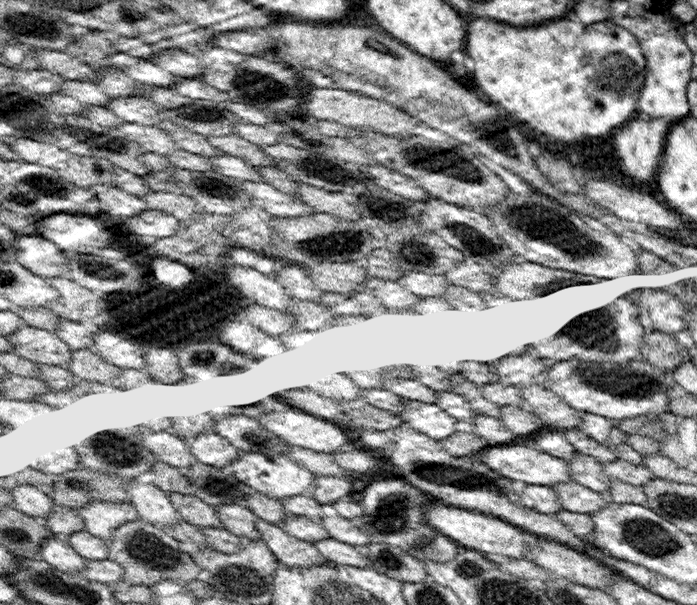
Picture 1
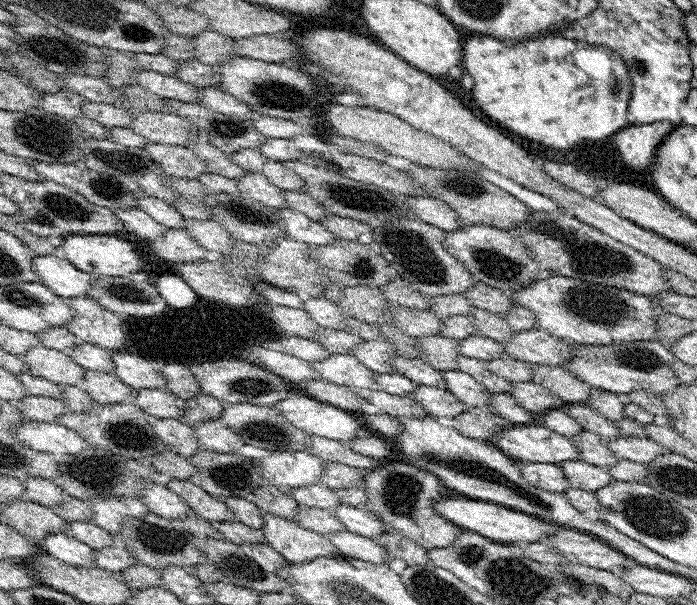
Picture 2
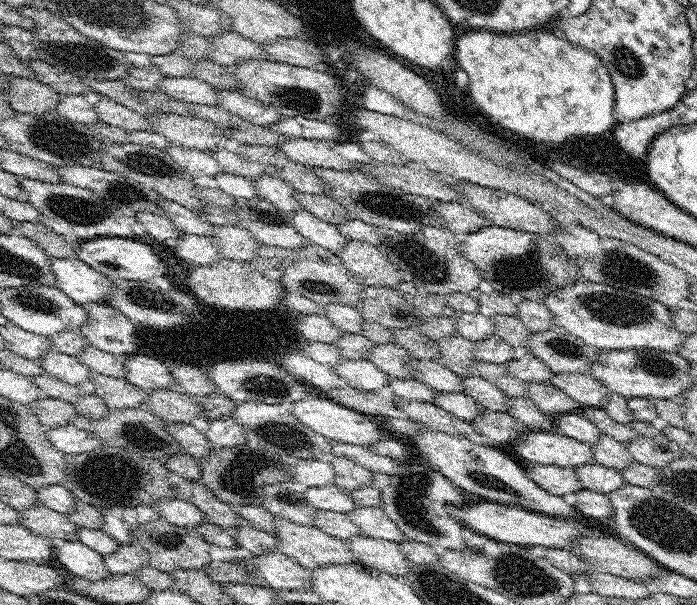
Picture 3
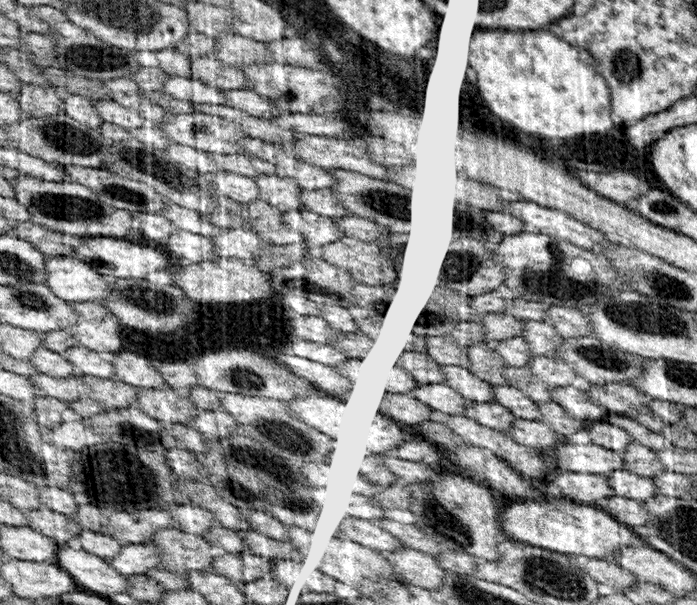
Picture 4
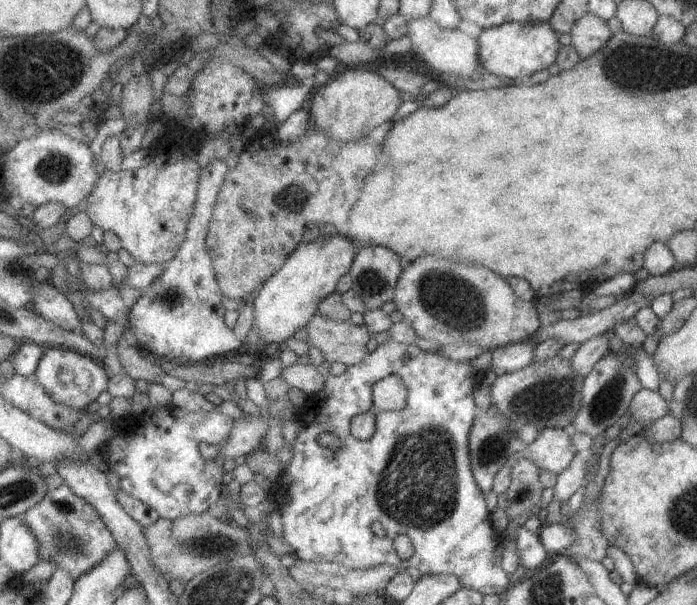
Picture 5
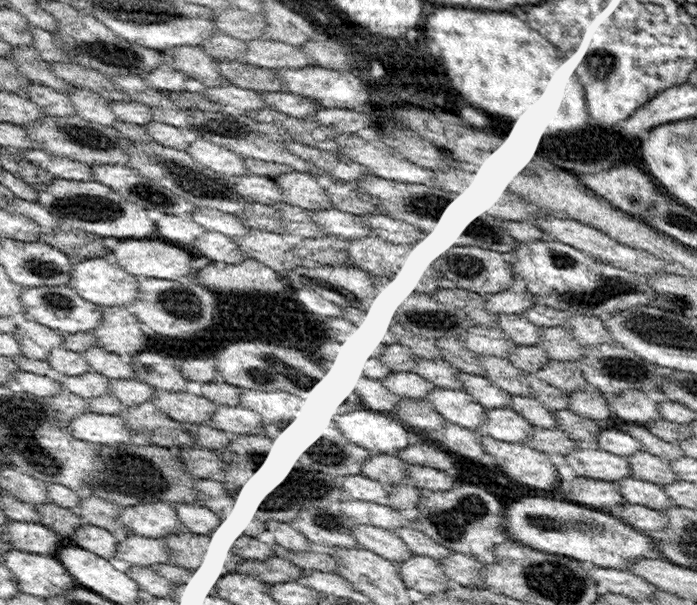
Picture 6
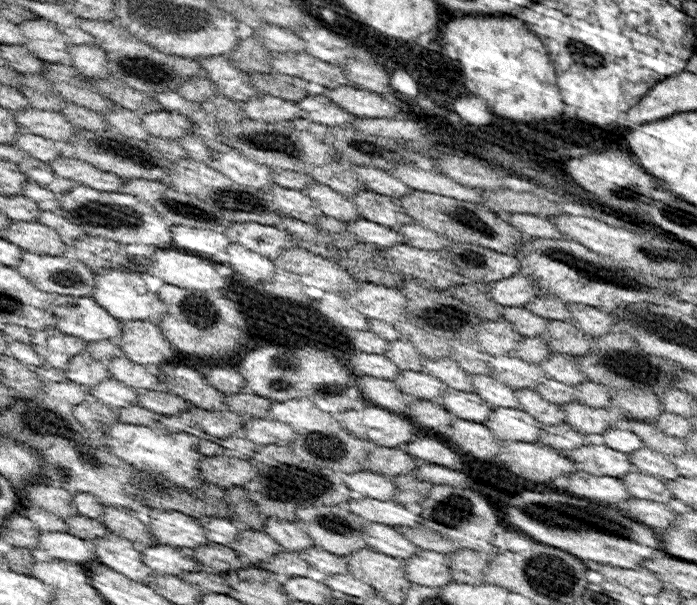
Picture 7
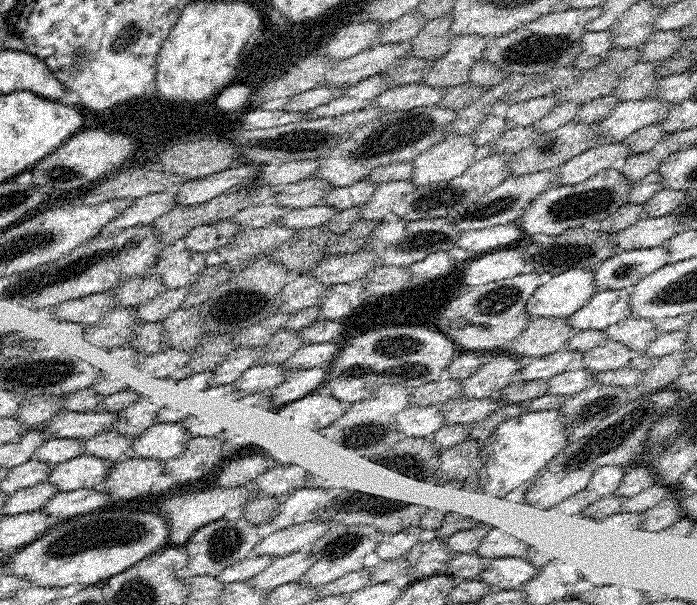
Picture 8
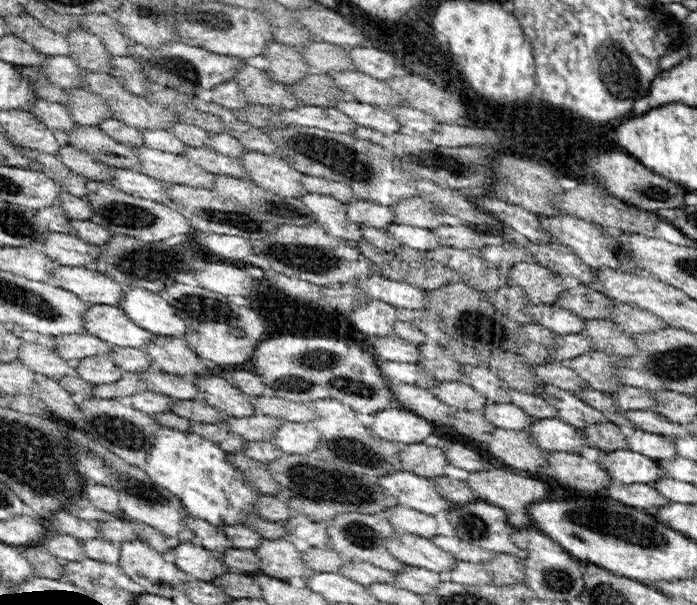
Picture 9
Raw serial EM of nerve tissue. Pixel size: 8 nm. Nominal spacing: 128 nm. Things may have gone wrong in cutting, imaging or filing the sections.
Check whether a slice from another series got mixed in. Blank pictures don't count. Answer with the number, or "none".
5

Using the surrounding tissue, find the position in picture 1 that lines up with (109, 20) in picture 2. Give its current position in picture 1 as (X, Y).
(104, 3)

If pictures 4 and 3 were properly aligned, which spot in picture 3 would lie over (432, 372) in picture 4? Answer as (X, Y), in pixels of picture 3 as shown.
(424, 370)

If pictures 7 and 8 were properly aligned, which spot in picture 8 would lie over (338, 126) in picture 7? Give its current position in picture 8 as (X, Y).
(363, 112)

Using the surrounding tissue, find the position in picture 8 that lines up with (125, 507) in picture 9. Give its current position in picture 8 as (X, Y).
(578, 487)

